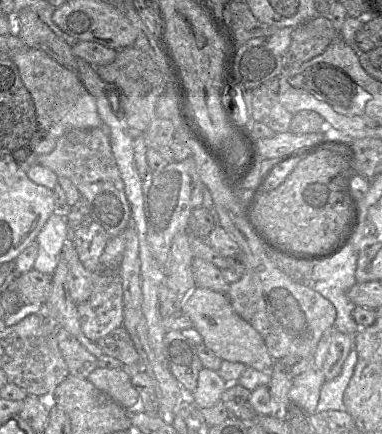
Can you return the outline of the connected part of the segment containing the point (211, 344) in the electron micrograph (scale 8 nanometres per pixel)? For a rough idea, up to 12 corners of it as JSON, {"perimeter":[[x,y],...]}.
{"perimeter":[[195,286],[181,305],[220,359],[269,371],[264,339],[226,294]]}

